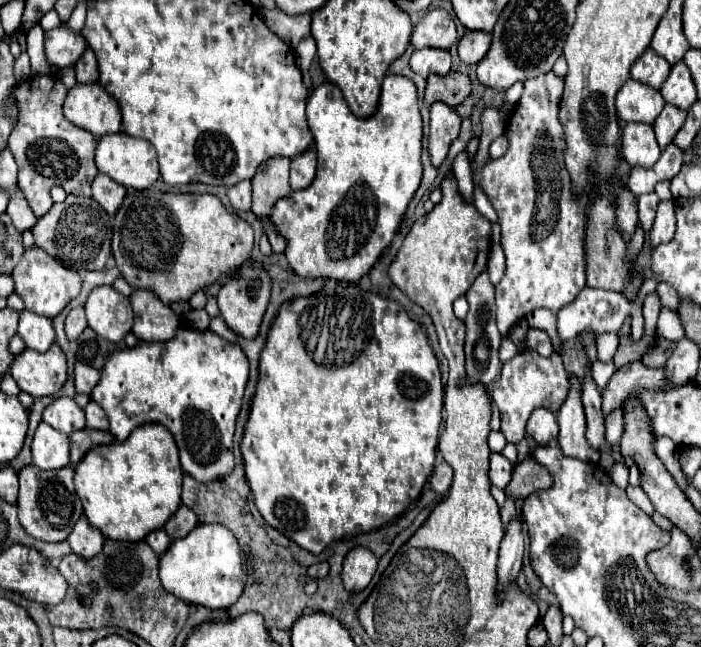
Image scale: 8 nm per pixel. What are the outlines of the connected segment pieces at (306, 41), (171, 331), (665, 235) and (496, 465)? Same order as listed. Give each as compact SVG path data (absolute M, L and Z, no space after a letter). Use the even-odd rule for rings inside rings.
M311 34L305 36L305 38L299 42L299 46L297 46L297 50L295 50L295 56L297 56L299 68L301 68L303 72L307 72L309 66L311 66L311 60L315 58L315 40L313 40Z
M145 290L133 292L131 306L135 312L133 334L143 342L167 342L181 328L177 314Z
M673 200L659 202L655 224L651 228L651 244L659 246L671 242L673 236L675 236L675 204Z
M491 454L491 470L489 470L489 478L491 484L505 488L511 482L511 474L513 474L513 466L511 462L507 462L507 458L503 454Z

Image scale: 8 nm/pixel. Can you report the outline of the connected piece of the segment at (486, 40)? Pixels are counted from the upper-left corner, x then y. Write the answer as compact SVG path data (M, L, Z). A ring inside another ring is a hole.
M467 32L459 40L459 58L463 64L477 64L483 54L487 54L487 46L491 44L489 32Z

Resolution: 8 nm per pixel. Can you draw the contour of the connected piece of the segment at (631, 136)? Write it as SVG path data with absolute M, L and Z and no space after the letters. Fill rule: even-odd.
M629 122L623 126L623 154L631 166L653 166L659 160L661 148L655 140L651 124Z

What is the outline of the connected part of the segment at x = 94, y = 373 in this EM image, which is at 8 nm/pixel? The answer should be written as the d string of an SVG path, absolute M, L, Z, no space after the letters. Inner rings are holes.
M81 362L75 364L77 394L91 394L91 390L97 386L97 382L99 382L99 370L95 370L93 366L81 364Z

